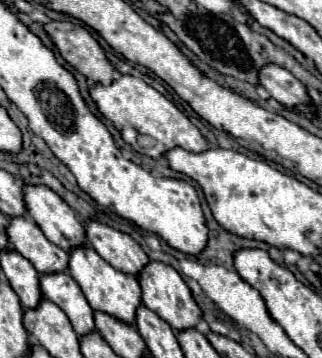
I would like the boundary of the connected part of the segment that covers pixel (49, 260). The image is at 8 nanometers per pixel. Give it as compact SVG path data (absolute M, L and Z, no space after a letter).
M10 217L6 227L8 245L26 257L38 273L64 271L68 265L68 253L58 245L50 243L38 225L26 217Z

